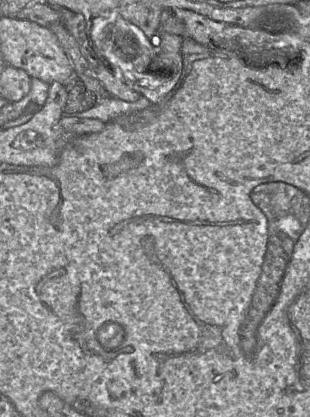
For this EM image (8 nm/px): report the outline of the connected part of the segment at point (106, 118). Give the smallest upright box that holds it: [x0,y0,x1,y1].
[76,95,150,123]

